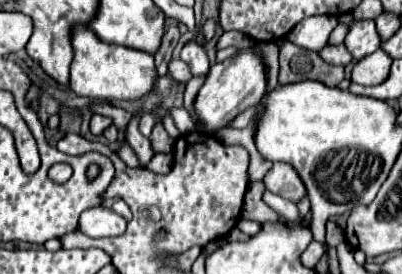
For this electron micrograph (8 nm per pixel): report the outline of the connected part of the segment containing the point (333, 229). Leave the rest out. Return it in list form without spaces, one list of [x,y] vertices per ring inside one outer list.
[[[328,220],[326,223],[326,242],[330,247],[337,247],[345,241],[344,231],[333,221]]]

